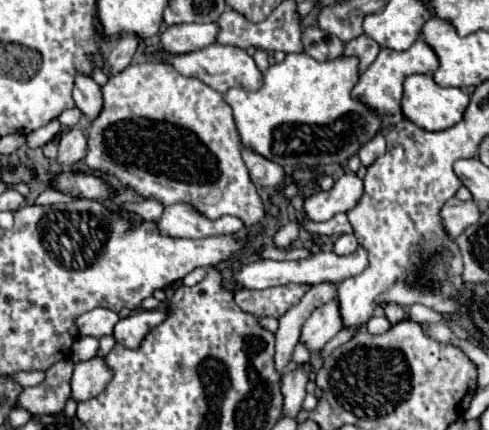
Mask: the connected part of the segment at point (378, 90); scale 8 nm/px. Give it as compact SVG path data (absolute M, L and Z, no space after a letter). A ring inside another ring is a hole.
M418 38L408 50L404 52L396 52L396 50L388 50L382 48L378 58L368 66L368 70L364 70L358 78L358 84L354 86L354 96L362 98L370 108L378 110L380 114L394 114L400 108L400 98L402 98L402 84L410 74L428 74L428 72L436 72L436 68L440 66L436 52L422 40Z

